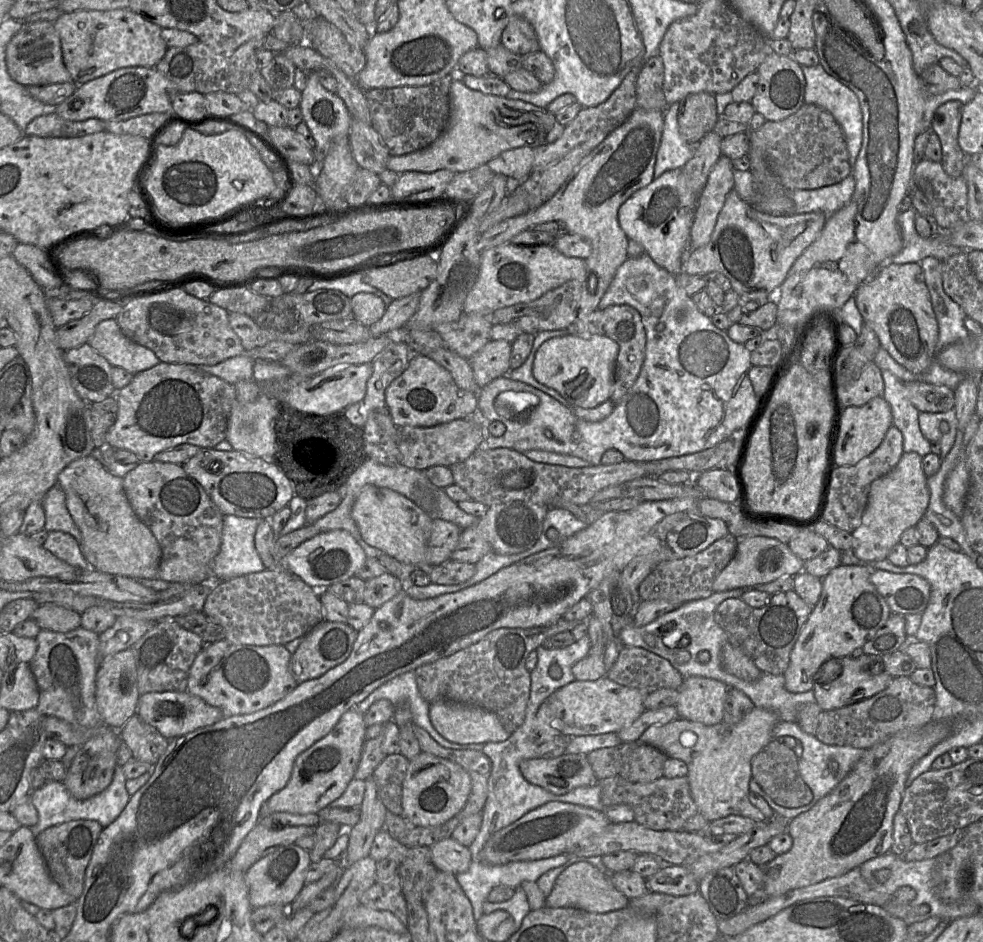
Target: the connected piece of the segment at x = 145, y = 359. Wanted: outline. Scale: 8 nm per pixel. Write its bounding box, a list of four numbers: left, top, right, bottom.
[88,319,160,375]

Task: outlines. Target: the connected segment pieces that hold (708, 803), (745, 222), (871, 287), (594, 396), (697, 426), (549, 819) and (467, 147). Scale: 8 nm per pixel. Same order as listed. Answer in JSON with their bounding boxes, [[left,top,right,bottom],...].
[[638,707,780,822],[682,189,827,305],[854,263,939,375],[533,335,618,408],[573,253,758,465],[481,801,611,865],[387,76,564,174]]

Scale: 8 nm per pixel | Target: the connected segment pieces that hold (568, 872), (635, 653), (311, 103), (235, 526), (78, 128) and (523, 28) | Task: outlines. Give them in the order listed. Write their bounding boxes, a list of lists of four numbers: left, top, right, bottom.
[[546,862,630,913],[606,647,685,694],[299,71,352,165],[211,516,266,581],[23,112,106,138],[500,16,540,55]]

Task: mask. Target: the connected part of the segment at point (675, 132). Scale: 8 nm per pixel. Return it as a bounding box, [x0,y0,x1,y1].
[654,103,696,178]

